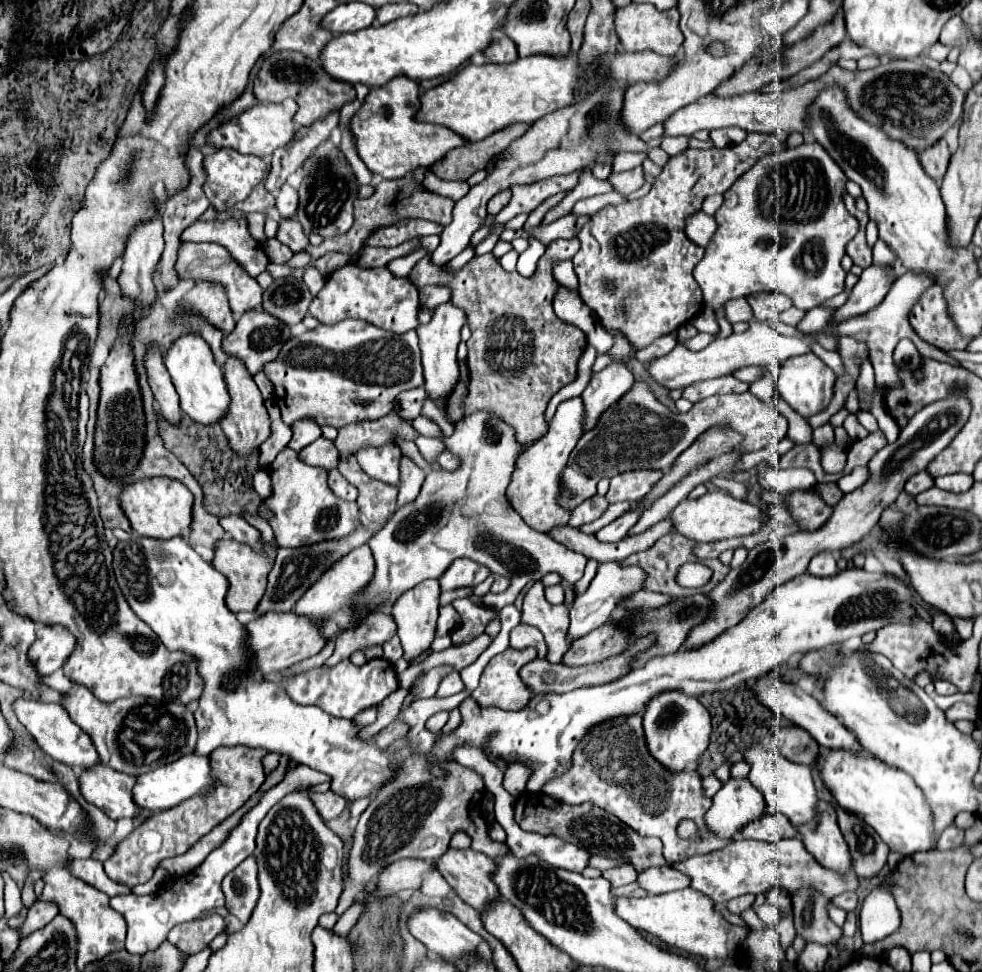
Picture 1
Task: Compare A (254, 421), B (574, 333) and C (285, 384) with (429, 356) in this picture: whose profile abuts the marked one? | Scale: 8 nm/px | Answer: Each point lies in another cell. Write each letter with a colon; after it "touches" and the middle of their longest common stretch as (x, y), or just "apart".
A: apart
B: touches (460, 308)
C: touches (420, 358)

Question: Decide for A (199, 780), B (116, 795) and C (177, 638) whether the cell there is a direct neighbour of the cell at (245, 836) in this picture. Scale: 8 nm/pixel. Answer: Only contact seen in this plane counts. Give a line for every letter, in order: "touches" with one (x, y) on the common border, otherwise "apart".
A: apart
B: apart
C: touches (318, 770)

